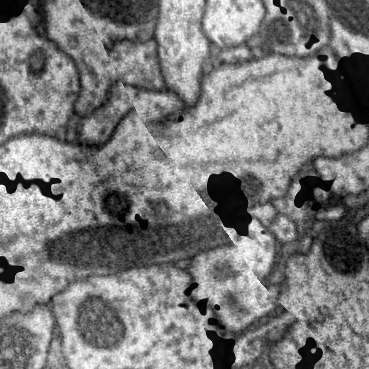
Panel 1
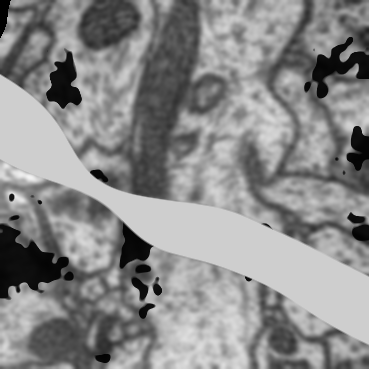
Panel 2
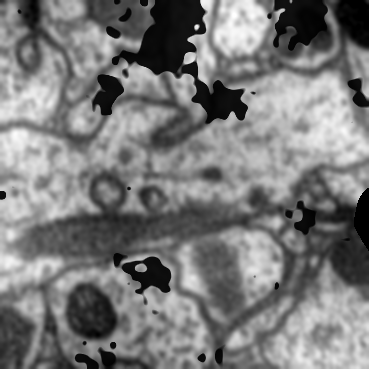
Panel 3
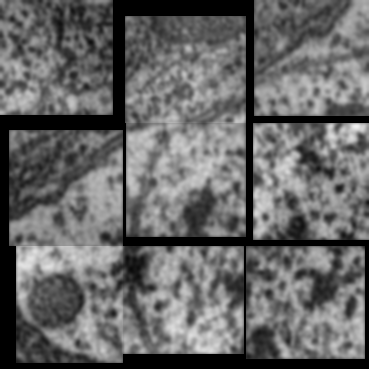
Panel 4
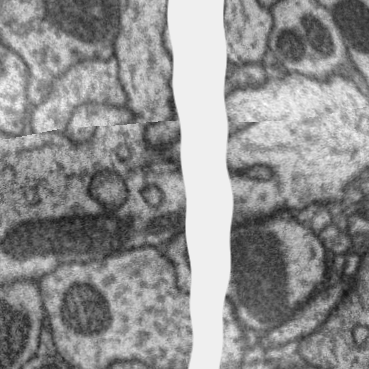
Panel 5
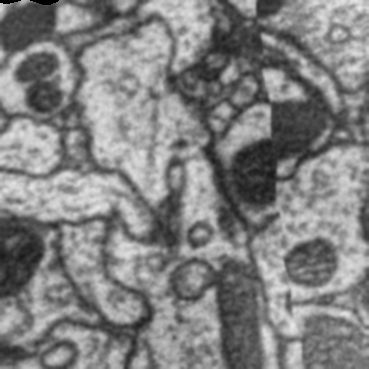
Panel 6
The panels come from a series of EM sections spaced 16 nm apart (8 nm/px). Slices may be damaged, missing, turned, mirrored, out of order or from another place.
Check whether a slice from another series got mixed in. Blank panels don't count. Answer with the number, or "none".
4

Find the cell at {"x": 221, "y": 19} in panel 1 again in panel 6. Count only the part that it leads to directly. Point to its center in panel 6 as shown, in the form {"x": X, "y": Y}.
{"x": 30, "y": 147}

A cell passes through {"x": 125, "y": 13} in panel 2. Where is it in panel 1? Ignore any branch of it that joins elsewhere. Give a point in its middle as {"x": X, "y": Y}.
{"x": 141, "y": 320}

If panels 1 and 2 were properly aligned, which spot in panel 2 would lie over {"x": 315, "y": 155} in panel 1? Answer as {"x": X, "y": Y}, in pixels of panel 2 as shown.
{"x": 155, "y": 338}

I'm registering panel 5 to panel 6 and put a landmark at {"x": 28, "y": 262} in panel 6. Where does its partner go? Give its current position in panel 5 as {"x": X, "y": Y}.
{"x": 77, "y": 30}

